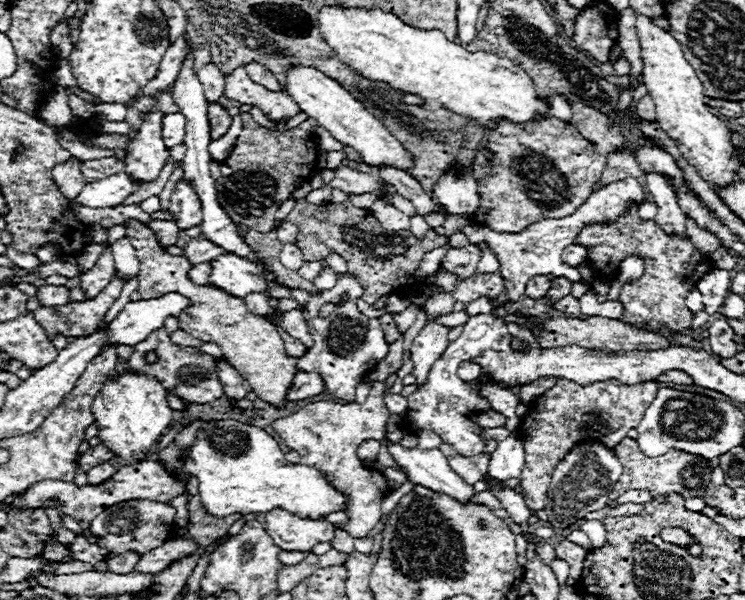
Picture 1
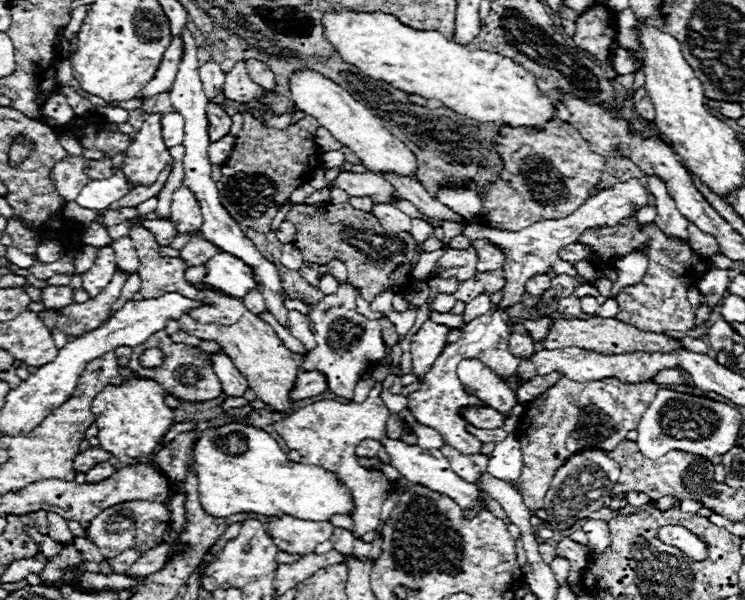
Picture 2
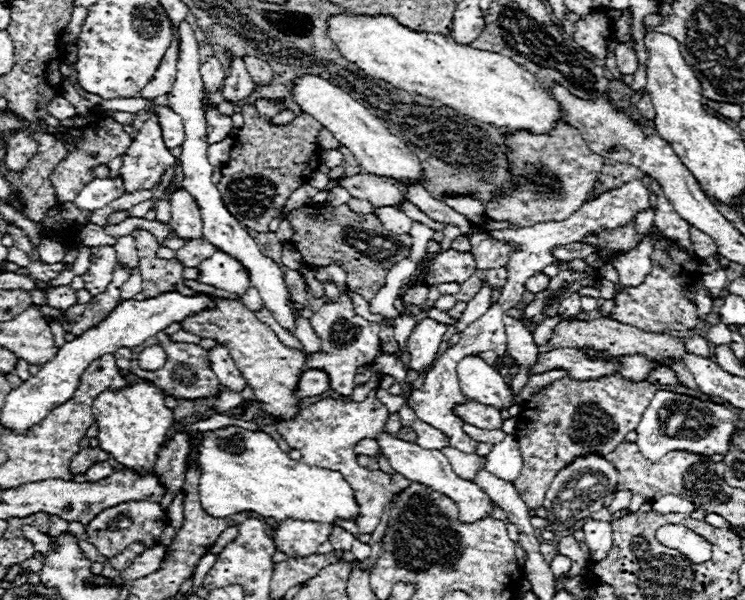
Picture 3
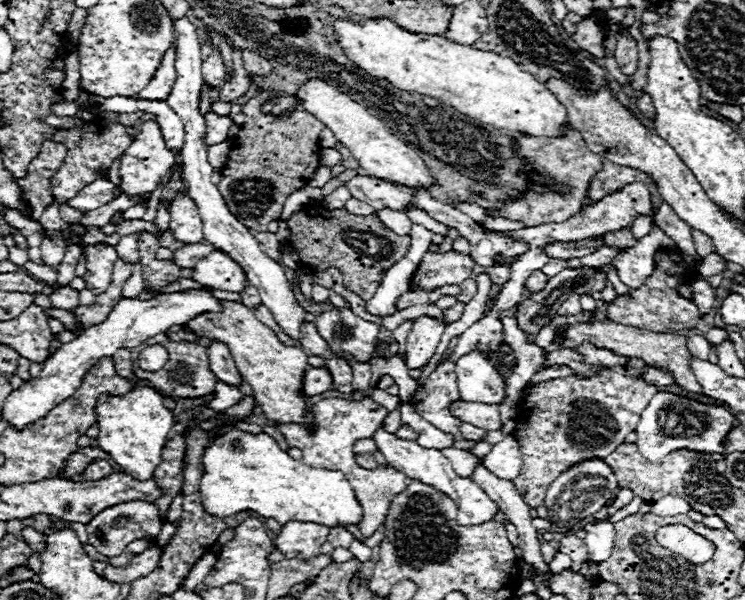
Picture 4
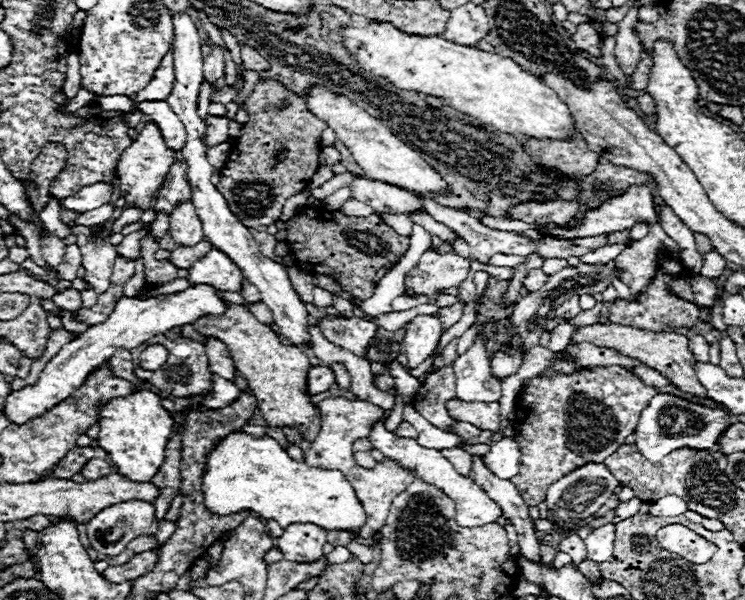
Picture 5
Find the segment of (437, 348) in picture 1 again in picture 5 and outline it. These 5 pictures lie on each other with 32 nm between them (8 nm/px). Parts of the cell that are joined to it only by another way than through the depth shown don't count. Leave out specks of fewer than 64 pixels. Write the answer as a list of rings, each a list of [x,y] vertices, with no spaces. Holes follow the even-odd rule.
[[[414,316],[404,334],[404,352],[408,356],[408,366],[416,368],[420,362],[424,362],[432,350],[436,348],[440,340],[440,320],[438,316]]]

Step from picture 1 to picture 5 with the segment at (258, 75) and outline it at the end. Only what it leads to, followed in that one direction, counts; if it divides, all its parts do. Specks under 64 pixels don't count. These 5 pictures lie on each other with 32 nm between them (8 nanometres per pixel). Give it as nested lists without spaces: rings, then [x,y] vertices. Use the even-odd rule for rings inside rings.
[[[242,44],[240,48],[242,48],[242,56],[240,58],[242,58],[244,68],[250,68],[250,70],[268,70],[268,62],[266,62],[266,58],[262,58],[258,54],[258,50],[254,50],[254,48],[246,46],[246,44]]]

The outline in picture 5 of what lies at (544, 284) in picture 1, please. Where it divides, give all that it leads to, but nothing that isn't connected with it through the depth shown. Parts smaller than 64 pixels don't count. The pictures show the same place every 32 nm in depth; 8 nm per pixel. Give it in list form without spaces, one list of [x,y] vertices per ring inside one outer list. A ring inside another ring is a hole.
[[[532,268],[532,270],[528,270],[530,274],[526,276],[526,280],[524,280],[524,288],[528,290],[528,292],[532,292],[532,290],[538,290],[538,288],[542,288],[542,284],[548,280],[548,274],[542,270],[542,268]]]

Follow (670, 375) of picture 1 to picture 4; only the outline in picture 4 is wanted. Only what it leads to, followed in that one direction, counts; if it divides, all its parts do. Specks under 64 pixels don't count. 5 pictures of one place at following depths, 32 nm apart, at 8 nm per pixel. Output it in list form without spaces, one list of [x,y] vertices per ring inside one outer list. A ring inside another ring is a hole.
[[[646,368],[646,372],[642,374],[642,380],[646,380],[648,384],[654,384],[654,386],[674,384],[674,380],[672,380],[666,372],[662,372],[662,370],[658,370],[658,368]]]

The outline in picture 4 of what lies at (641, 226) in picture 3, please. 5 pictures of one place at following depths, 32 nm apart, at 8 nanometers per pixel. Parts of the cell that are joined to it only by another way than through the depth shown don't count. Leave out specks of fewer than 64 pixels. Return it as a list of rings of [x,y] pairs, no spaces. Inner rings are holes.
[[[640,218],[638,222],[632,224],[632,234],[636,240],[644,238],[648,232],[650,232],[650,226],[652,226],[652,220],[650,218]]]

